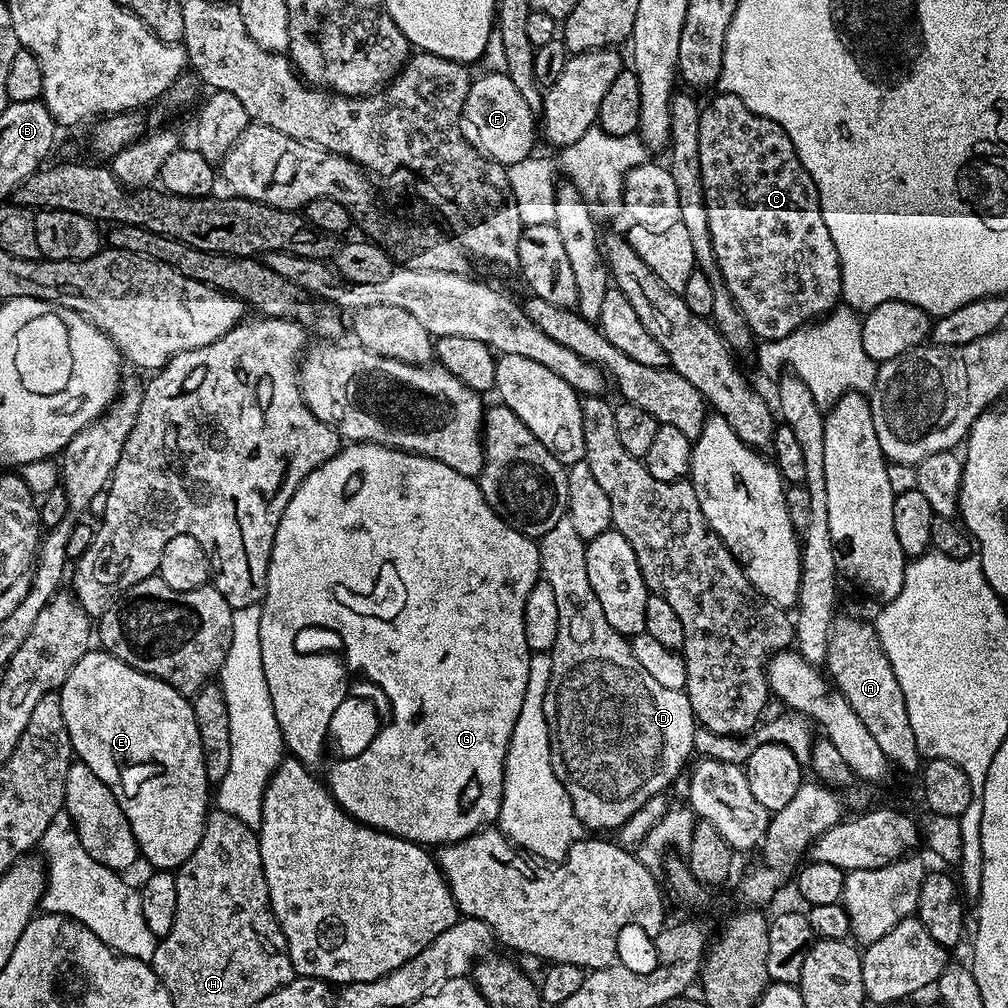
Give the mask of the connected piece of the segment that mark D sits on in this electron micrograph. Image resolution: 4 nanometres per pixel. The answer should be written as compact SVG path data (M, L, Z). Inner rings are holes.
M564 516L562 522L558 522L550 530L546 530L546 534L539 537L538 547L540 549L540 575L554 590L554 602L558 605L558 638L550 653L552 657L550 686L546 686L546 702L544 703L544 713L550 730L550 762L554 766L554 774L558 774L558 782L562 782L566 794L570 794L574 814L580 819L581 825L585 829L593 828L596 831L593 833L596 834L612 834L623 828L636 815L639 808L646 806L646 802L650 802L650 798L667 793L666 790L675 782L676 775L683 770L684 763L686 763L685 768L689 763L688 755L696 748L694 734L698 727L698 721L688 701L688 693L669 690L666 686L658 683L651 674L646 674L646 670L642 670L638 658L634 658L631 643L621 636L618 630L614 630L614 626L610 626L610 622L606 622L606 614L598 603L598 594L594 594L594 590L590 586L590 578L586 575L586 542L582 538L578 538L578 533L574 530L574 522L570 517Z

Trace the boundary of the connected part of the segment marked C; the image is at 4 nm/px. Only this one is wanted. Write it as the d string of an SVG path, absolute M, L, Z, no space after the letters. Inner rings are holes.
M729 92L716 94L709 104L700 109L698 122L698 158L702 158L702 186L704 187L704 205L706 206L706 222L710 226L710 242L714 246L716 265L724 279L724 289L734 298L738 310L750 326L753 337L757 341L784 339L791 332L804 325L809 325L827 316L831 310L841 303L844 287L840 273L838 250L834 246L834 238L830 238L830 230L826 230L826 218L822 218L820 195L816 189L814 178L802 166L798 158L798 150L794 150L794 142L790 142L790 134L765 116L754 114L740 98Z

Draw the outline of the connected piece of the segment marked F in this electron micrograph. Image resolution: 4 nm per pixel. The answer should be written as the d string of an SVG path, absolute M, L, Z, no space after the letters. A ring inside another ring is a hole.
M485 71L484 76L477 75L470 86L470 94L466 94L464 103L463 123L466 125L466 132L469 137L474 138L475 147L479 148L484 155L496 160L502 165L517 164L529 159L533 155L532 147L538 138L538 120L532 114L530 107L522 98L521 91L514 86L505 73Z

